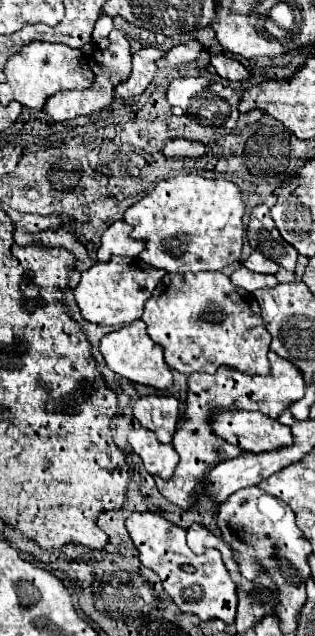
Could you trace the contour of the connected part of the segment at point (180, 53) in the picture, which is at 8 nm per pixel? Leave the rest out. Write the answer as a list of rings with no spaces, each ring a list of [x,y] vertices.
[[[188,41],[188,43],[176,45],[170,51],[166,51],[166,55],[162,57],[164,67],[172,67],[172,65],[186,63],[186,61],[194,61],[196,55],[200,53],[200,49],[202,49],[202,45],[198,41]]]

